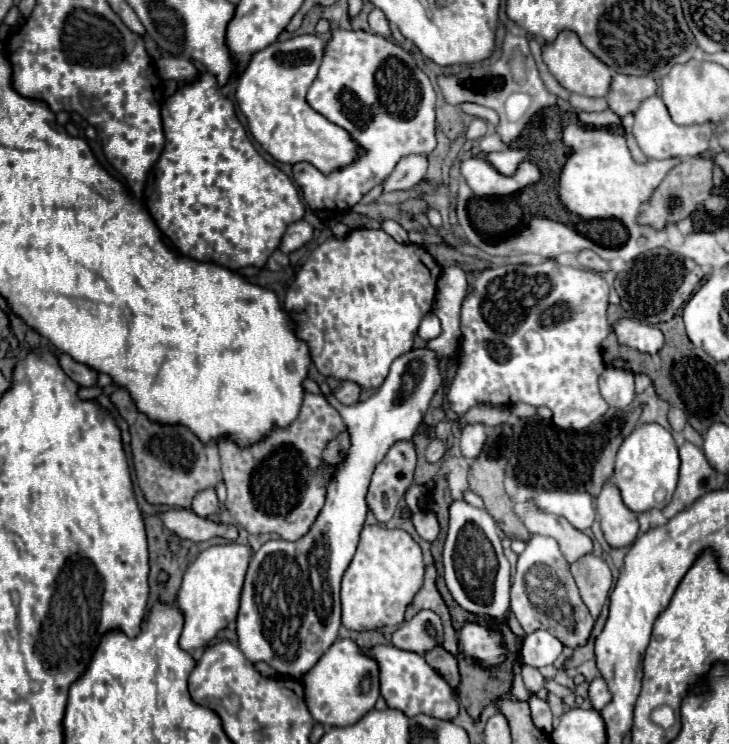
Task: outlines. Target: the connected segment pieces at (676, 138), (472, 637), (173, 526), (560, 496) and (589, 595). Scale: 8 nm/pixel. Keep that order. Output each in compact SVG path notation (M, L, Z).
M658 94L650 96L648 100L644 100L640 104L640 108L634 114L634 126L632 126L632 134L640 146L640 150L648 156L648 158L672 158L672 156L694 156L694 154L702 154L706 150L710 150L710 140L712 140L712 124L694 124L694 126L680 126L676 124L662 98Z
M464 624L460 630L460 650L484 666L498 666L504 660L502 636L480 624Z
M168 510L160 514L164 526L178 536L192 540L192 542L204 542L210 538L224 538L234 542L238 538L238 528L232 524L220 524L214 520L206 520L196 516L192 510Z
M544 490L534 502L552 514L564 516L574 528L586 530L592 526L596 512L590 494L586 492L564 492L564 490Z
M592 554L592 556L582 556L580 560L572 562L570 570L580 588L580 596L584 604L588 606L590 614L598 618L608 598L608 590L612 586L612 574L610 574L608 564L602 558Z

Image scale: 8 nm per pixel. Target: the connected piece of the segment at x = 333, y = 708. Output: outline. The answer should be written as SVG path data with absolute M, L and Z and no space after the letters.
M336 640L302 682L306 706L312 712L314 722L320 722L326 728L356 724L374 708L374 702L380 696L378 666L352 640Z

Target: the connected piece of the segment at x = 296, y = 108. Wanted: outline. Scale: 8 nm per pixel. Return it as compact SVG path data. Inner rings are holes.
M302 34L284 42L274 42L266 50L260 50L258 54L254 54L248 68L240 76L236 98L238 98L240 110L247 118L247 128L251 136L274 160L284 164L310 162L320 172L328 174L328 172L346 168L348 164L354 164L364 152L360 152L360 144L356 144L356 140L352 140L352 136L348 136L344 128L340 128L338 124L332 124L330 120L324 120L320 112L316 112L310 104L306 104L306 92L316 80L320 70L320 60L324 58L324 44L328 42L316 34Z

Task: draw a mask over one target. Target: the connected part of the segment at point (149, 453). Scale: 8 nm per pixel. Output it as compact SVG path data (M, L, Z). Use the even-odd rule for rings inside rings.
M112 392L110 402L130 426L130 448L138 486L150 504L168 508L190 508L196 492L202 492L204 488L216 488L220 482L224 482L220 472L220 456L214 442L202 444L186 426L162 426L150 422L136 410L128 392Z

